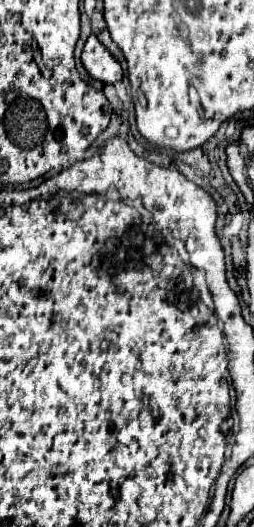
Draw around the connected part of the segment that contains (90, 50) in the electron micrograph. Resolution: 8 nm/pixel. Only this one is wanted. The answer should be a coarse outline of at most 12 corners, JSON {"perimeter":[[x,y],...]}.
{"perimeter":[[94,34],[84,44],[82,64],[104,84],[122,80],[118,60]]}

